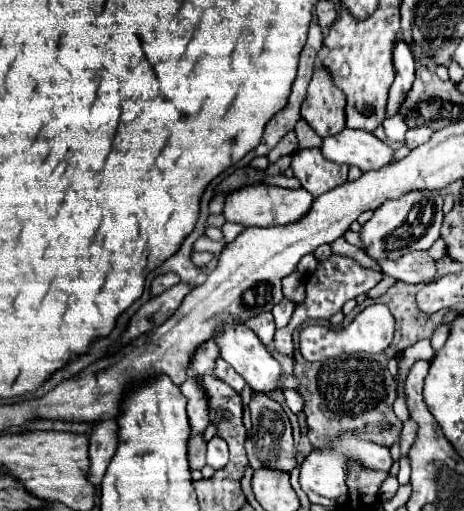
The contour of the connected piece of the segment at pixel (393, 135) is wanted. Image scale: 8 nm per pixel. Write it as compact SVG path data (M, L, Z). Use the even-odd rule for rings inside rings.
M395 115L395 117L389 117L383 121L383 127L385 127L385 133L387 133L387 139L389 141L403 141L405 139L405 133L407 133L407 123L401 115Z

